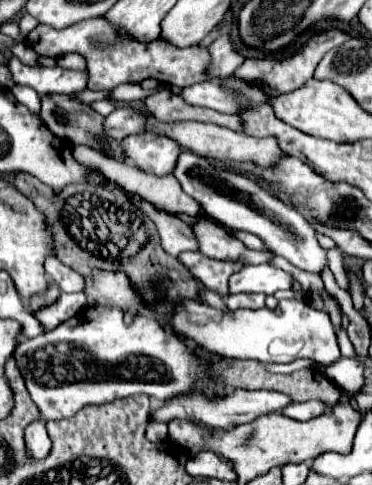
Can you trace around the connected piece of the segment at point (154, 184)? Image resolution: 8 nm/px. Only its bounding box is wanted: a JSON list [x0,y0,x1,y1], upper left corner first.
[74,147,200,217]

